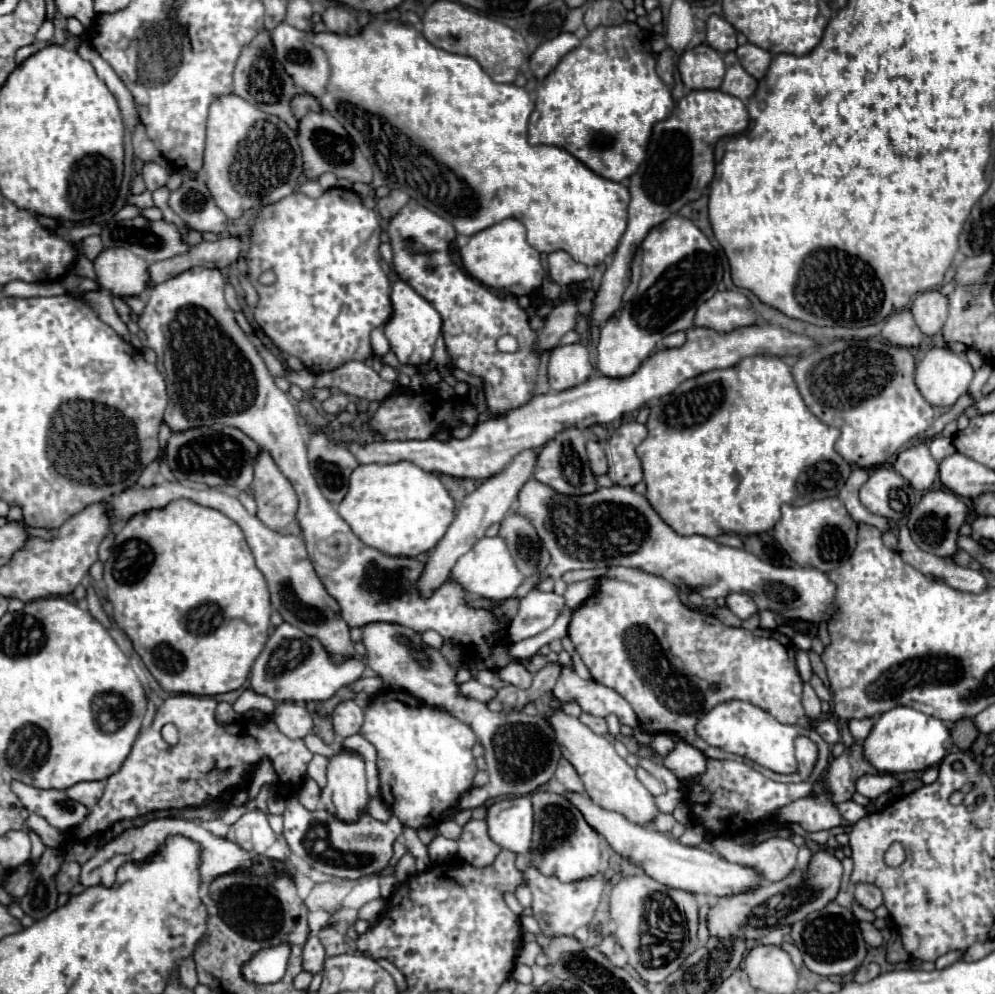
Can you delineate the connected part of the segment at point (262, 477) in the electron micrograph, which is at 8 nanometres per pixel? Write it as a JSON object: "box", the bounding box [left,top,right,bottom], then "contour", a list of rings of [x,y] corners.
{"box":[248,451,300,533],"contour":[[[260,451],[260,455],[258,455],[254,481],[248,487],[248,493],[256,501],[256,505],[258,505],[256,515],[264,525],[268,525],[270,529],[274,529],[278,533],[300,533],[298,519],[296,519],[296,509],[298,509],[296,491],[292,489],[290,481],[280,473],[280,469],[276,467],[276,463],[272,461],[272,457],[266,451]]]}

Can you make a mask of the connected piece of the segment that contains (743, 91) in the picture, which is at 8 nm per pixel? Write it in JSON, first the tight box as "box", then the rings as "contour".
{"box":[720,51,756,101],"contour":[[[734,51],[724,55],[724,63],[726,63],[726,75],[724,75],[720,91],[726,91],[726,93],[746,101],[756,89],[756,79],[744,71],[744,67],[740,65]]]}

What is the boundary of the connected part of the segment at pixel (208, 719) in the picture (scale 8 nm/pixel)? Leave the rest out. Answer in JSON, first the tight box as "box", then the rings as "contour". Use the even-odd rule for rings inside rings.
{"box":[68,695,312,843],"contour":[[[172,695],[158,709],[152,725],[140,733],[122,769],[106,779],[102,799],[88,811],[86,819],[68,833],[68,843],[82,843],[98,833],[108,831],[114,823],[124,819],[136,819],[154,811],[166,809],[190,809],[204,807],[220,801],[228,791],[234,791],[232,805],[244,805],[248,801],[246,775],[250,775],[262,759],[270,759],[276,771],[276,793],[286,795],[298,789],[308,773],[312,751],[302,739],[290,739],[280,733],[272,719],[256,723],[252,719],[240,719],[234,723],[220,723],[216,719],[216,701],[212,697],[198,695]],[[166,723],[174,723],[180,733],[180,741],[170,747],[162,739],[160,729]]]}

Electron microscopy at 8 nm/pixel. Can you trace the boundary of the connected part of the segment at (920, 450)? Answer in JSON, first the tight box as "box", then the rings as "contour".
{"box":[894,443,938,491],"contour":[[[916,443],[900,451],[894,469],[916,489],[928,491],[938,477],[938,461],[930,455],[928,443]]]}

